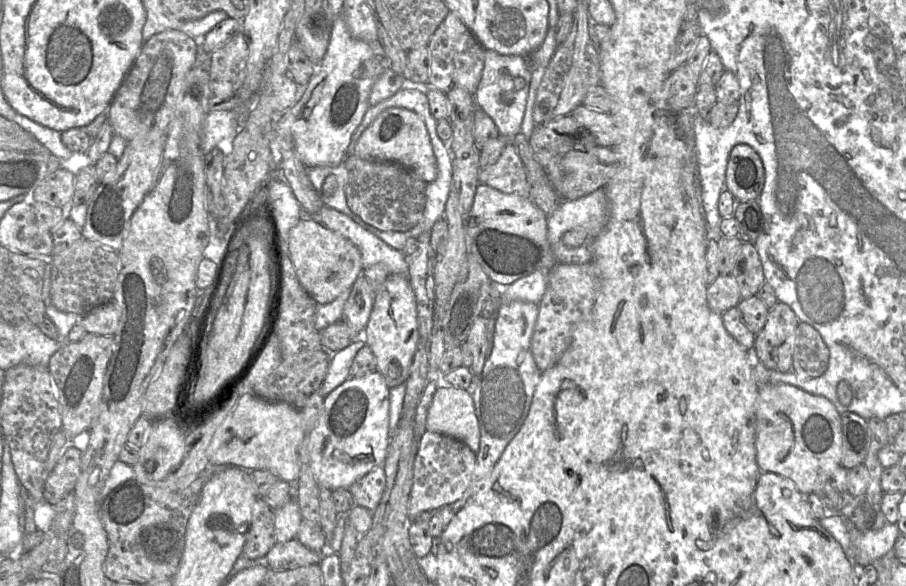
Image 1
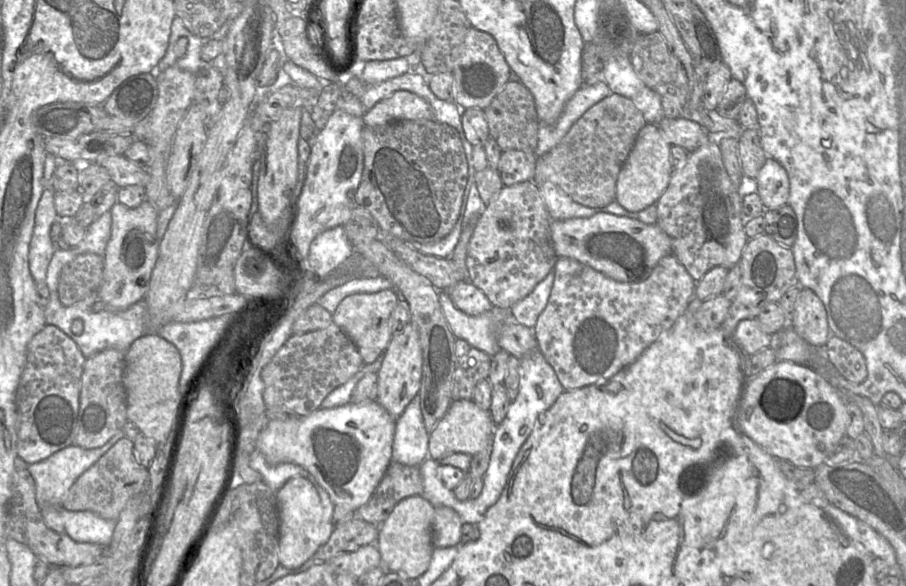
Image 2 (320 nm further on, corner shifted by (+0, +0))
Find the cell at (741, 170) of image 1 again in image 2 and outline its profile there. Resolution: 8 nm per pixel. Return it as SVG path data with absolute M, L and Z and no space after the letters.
M768 157L755 178L756 192L766 209L788 204L790 196L789 176L784 166Z

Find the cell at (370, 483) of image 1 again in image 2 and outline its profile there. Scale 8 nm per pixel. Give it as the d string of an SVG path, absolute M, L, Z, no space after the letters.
M428 457L419 465L419 469L423 481L421 496L435 508L439 506L455 508L457 500L449 494L449 489L444 486L438 474L437 461Z

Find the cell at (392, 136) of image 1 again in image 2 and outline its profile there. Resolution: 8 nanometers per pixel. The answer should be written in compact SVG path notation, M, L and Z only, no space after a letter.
M399 90L380 100L363 116L365 126L376 127L398 120L433 120L430 104L417 94Z

